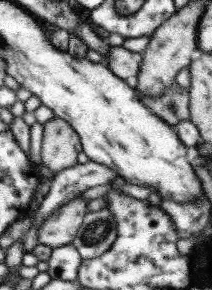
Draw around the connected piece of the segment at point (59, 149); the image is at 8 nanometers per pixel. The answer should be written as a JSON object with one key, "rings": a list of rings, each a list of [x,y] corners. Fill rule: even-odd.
{"rings":[[[50,119],[43,124],[42,164],[55,175],[77,164],[78,154],[83,152],[76,131],[64,119]]]}

